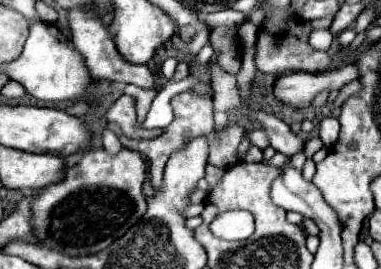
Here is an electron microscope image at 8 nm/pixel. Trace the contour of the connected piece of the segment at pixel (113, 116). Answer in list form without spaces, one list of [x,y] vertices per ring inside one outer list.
[[[119,96],[105,114],[107,122],[117,122],[125,136],[129,138],[157,138],[163,134],[163,130],[147,130],[137,124],[135,114],[135,100],[131,96]]]

